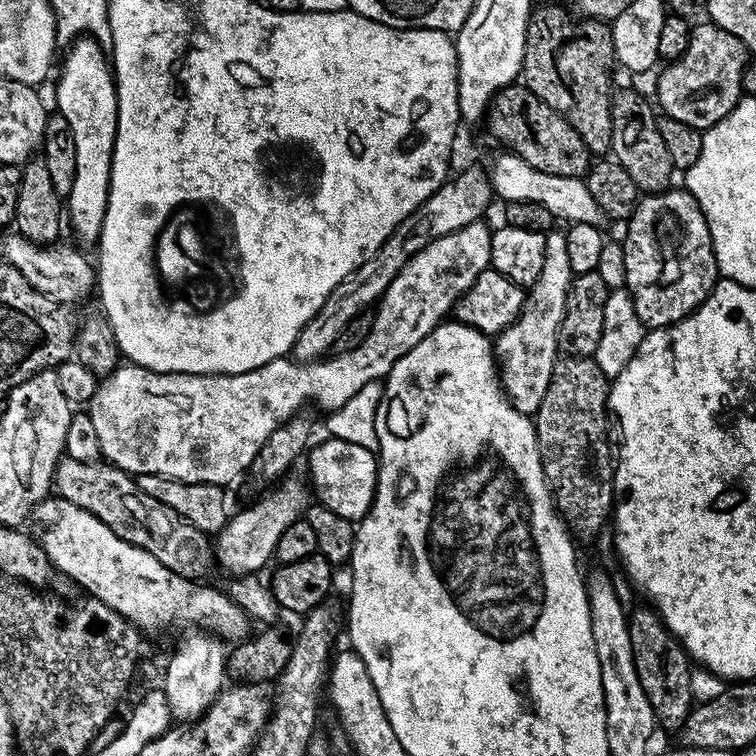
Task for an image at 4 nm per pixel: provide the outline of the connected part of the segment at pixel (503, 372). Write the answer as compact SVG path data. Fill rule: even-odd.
M553 230L546 235L546 262L542 262L542 271L527 289L521 313L495 337L494 355L500 385L512 405L525 414L535 414L542 406L542 398L546 398L558 359L558 326L566 314L566 298L573 279L567 235Z

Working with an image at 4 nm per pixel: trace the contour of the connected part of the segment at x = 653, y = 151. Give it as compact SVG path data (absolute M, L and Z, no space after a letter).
M632 88L613 91L612 94L612 150L611 155L634 178L641 193L663 192L673 183L674 169L670 150L658 134L658 112L647 104Z

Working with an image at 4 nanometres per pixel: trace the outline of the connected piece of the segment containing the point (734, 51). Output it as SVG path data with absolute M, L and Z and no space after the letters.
M703 22L695 25L690 34L690 46L686 46L686 54L682 54L674 61L665 63L660 77L656 80L656 100L659 111L670 118L678 118L678 122L686 122L686 126L694 126L701 130L713 128L734 106L742 99L744 87L742 78L750 59L747 46L742 38L734 38L727 30L722 30L717 24Z

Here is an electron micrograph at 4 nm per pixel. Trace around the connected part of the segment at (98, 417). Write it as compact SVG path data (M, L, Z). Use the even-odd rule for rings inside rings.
M483 219L470 222L470 226L462 226L462 230L454 230L452 234L442 234L442 238L434 238L434 242L418 250L418 254L402 266L394 282L390 282L380 297L375 309L374 326L370 334L366 334L362 346L354 346L354 350L349 352L341 352L319 362L293 362L281 358L266 362L266 366L246 374L229 376L155 372L152 368L143 368L131 362L121 363L95 385L90 397L92 408L87 409L89 418L94 422L94 431L98 434L101 457L133 477L158 474L187 484L228 486L231 480L238 479L243 472L251 469L253 458L258 450L262 450L262 442L274 434L277 426L297 415L307 400L313 400L318 407L325 408L325 413L335 412L347 400L354 398L366 382L383 381L402 354L418 346L426 334L440 325L447 317L444 315L455 309L456 299L466 294L466 290L474 286L478 274L482 274L482 270L492 263L493 229L487 228L484 223Z

